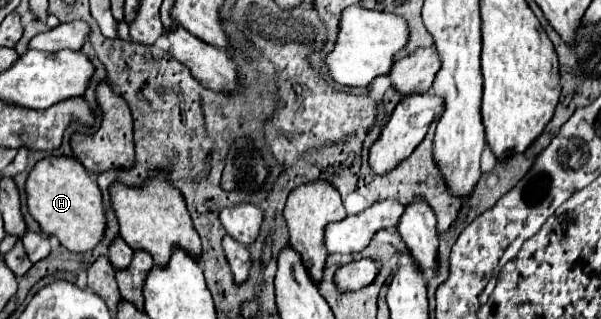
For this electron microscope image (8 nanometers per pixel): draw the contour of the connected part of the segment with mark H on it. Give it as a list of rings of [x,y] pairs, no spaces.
[[[46,157],[38,161],[26,181],[28,211],[48,237],[56,237],[72,253],[92,251],[106,231],[102,193],[92,175],[74,157]]]

